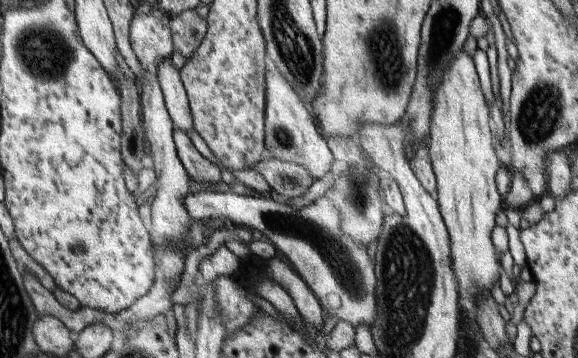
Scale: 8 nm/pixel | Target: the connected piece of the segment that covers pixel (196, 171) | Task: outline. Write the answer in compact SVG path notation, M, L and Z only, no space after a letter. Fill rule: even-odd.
M178 127L174 128L175 147L178 149L179 159L183 161L184 168L187 169L187 175L191 177L192 183L206 184L206 188L211 191L211 186L216 186L222 182L220 180L220 171L222 168L216 163L204 158L186 132Z

